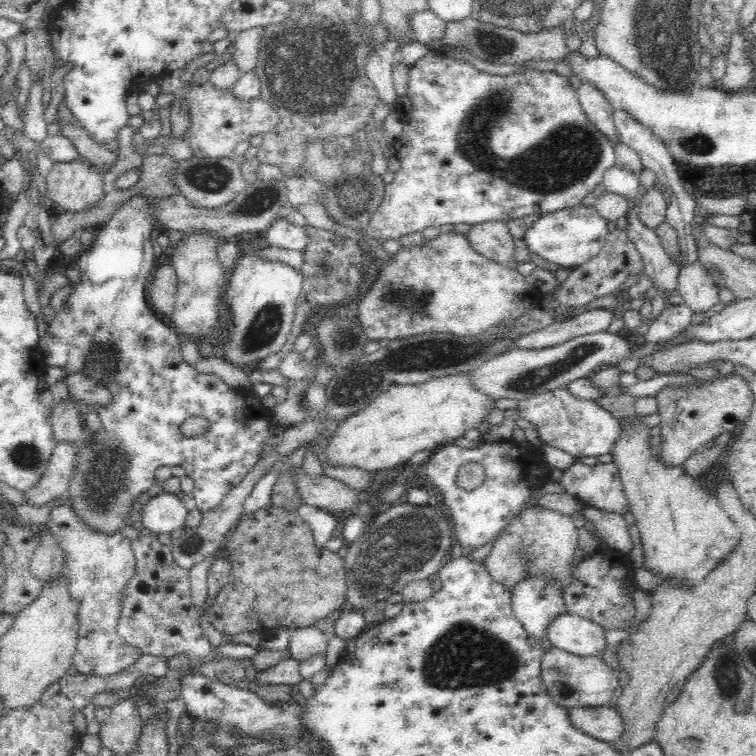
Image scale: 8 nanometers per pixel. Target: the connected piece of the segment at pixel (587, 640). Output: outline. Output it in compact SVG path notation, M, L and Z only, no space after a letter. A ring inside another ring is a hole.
M562 612L546 628L546 636L552 646L576 656L602 656L609 646L605 629L592 620Z

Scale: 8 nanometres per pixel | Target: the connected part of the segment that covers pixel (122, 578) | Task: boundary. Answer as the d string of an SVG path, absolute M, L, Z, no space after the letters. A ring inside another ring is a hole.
M70 505L55 506L49 514L47 528L64 551L68 593L80 601L76 612L78 636L74 668L80 674L108 677L132 667L141 653L126 644L116 630L123 590L135 571L135 554L130 548L130 539L124 538L121 532L105 534L91 530Z

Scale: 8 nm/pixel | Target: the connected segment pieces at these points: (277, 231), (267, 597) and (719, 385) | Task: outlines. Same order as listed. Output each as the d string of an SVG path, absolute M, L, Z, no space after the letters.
M286 218L274 220L261 235L265 242L290 250L302 251L308 244L308 235L304 227L296 226Z
M273 504L265 509L258 509L234 526L224 546L229 551L232 563L230 578L228 584L212 600L212 606L207 609L209 621L224 636L258 632L263 637L271 638L279 627L299 629L312 626L335 610L345 608L348 587L344 559L335 551L326 548L318 550L313 531L295 512L288 512Z
M728 373L718 378L702 382L696 388L666 388L656 394L658 411L662 427L662 444L657 454L665 464L682 466L684 462L706 442L714 441L717 436L736 433L744 420L751 414L755 396L750 390L746 379L740 375Z

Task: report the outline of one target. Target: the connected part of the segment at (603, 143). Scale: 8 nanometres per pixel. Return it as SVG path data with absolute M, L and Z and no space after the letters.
M433 51L418 59L414 65L409 66L409 80L406 88L406 96L410 98L412 108L409 112L401 111L401 122L403 126L402 134L393 142L396 158L398 158L398 171L393 181L389 184L378 183L380 191L384 194L376 212L366 226L367 235L377 240L399 240L401 236L411 232L422 232L428 226L441 227L444 224L474 225L488 221L508 221L514 218L522 218L529 214L542 214L542 216L531 224L530 228L523 235L527 249L532 255L545 258L552 264L560 267L573 268L588 262L594 258L600 249L606 244L608 221L602 218L593 206L586 206L582 202L588 194L592 193L602 182L603 174L615 164L615 148L612 141L596 128L594 123L588 121L584 115L582 105L578 102L577 90L567 77L551 71L540 71L538 69L528 69L507 76L485 73L476 69L473 65L448 58L448 56L438 56Z

